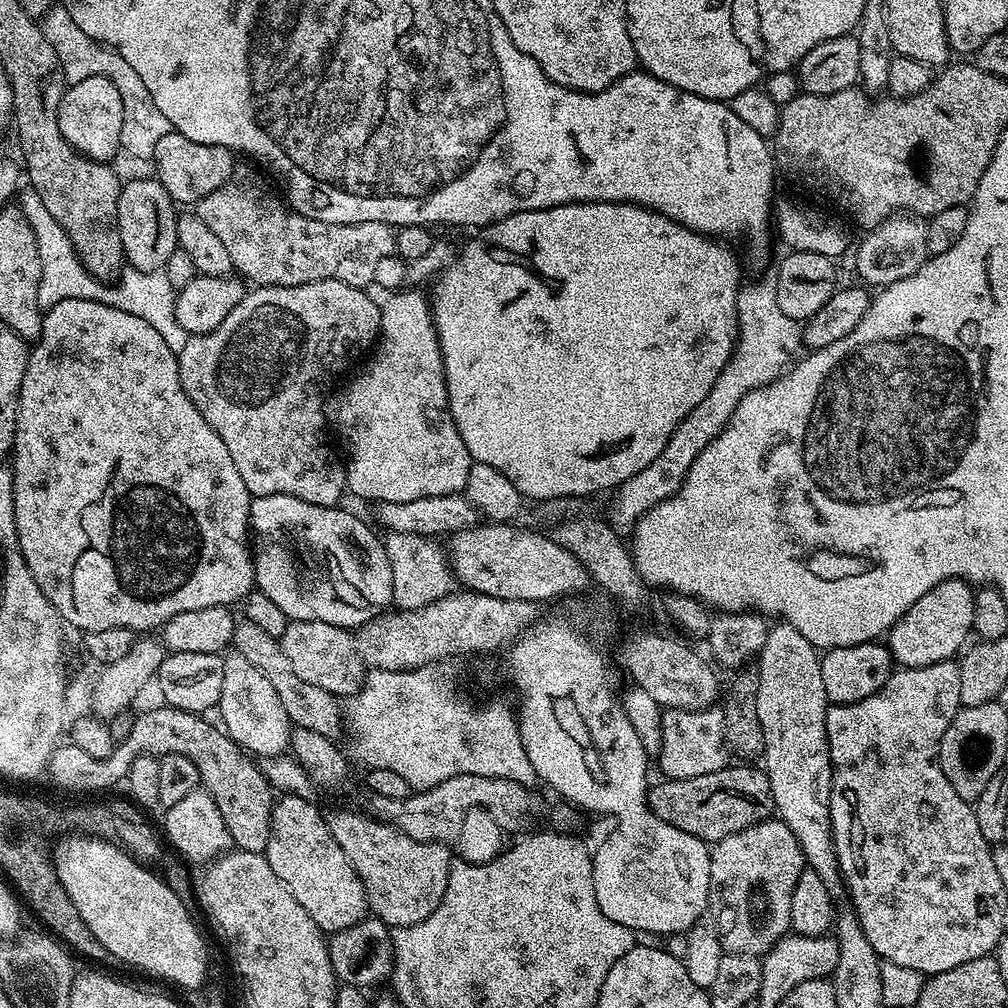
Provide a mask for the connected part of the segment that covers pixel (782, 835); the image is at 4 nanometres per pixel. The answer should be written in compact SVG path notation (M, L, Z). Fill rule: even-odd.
M769 818L750 826L730 838L715 841L710 848L710 917L714 931L720 937L725 952L741 952L747 956L763 957L781 938L789 935L791 922L791 898L801 872L805 871L804 852L798 838L779 818Z

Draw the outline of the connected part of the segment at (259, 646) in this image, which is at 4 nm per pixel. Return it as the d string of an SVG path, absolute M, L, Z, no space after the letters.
M244 618L237 623L232 644L240 651L242 658L247 658L270 681L270 686L274 686L274 694L278 694L278 702L282 702L282 710L286 710L293 725L314 730L314 734L329 738L336 738L342 732L342 706L340 708L337 697L322 690L322 686L310 686L310 682L302 682L302 678L294 674L294 666L290 666L290 658L286 658L277 637L258 630L254 622Z

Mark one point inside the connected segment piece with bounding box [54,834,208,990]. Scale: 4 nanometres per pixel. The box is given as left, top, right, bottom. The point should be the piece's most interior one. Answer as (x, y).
(133, 913)

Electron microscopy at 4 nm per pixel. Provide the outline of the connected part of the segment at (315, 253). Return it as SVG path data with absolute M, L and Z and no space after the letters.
M237 163L225 184L218 186L214 194L206 194L206 198L202 198L194 206L195 216L202 218L202 222L210 226L210 231L218 238L218 242L226 246L233 269L245 281L253 280L253 285L256 286L293 288L319 280L341 280L346 282L346 286L367 289L372 284L374 269L380 259L390 258L397 251L397 233L393 225L382 222L331 224L312 220L293 210L281 197L280 201L268 189L267 182L255 172L257 169L251 163L248 164Z

